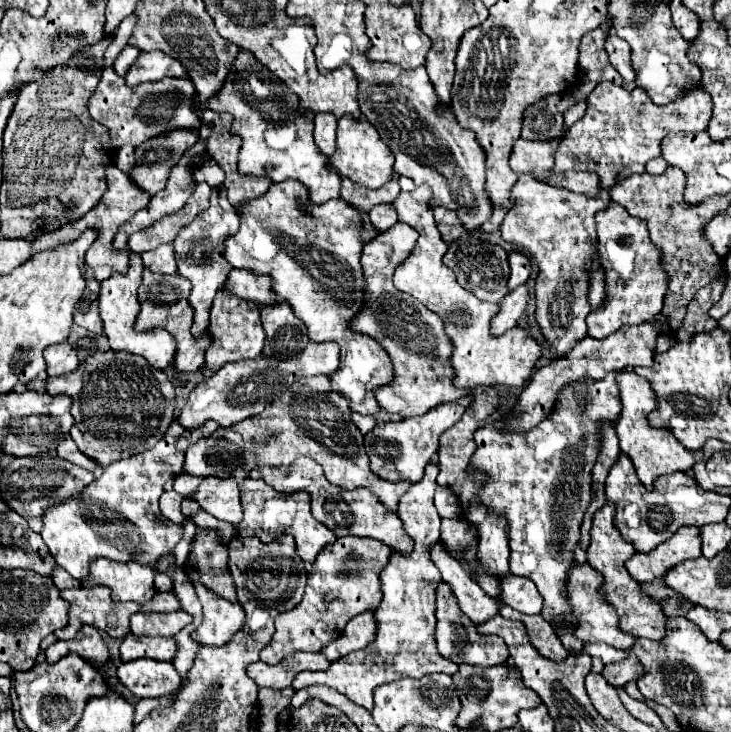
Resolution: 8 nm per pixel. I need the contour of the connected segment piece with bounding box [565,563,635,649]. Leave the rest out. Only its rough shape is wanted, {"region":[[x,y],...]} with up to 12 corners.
{"region":[[573,563],[565,597],[581,617],[575,637],[631,649],[617,613],[597,593],[601,573]]}

